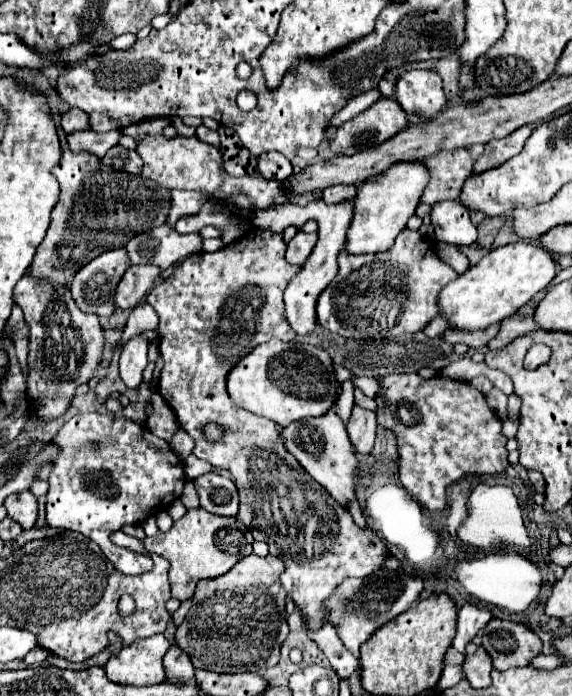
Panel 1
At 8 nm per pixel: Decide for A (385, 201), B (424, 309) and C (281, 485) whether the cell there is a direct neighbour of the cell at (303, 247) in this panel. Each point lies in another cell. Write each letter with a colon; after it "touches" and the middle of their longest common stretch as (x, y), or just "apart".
A: apart
B: apart
C: touches (286, 258)

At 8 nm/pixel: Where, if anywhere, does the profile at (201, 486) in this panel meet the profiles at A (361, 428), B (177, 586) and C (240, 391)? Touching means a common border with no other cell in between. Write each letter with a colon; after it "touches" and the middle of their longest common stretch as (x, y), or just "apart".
A: apart
B: touches (215, 513)
C: apart

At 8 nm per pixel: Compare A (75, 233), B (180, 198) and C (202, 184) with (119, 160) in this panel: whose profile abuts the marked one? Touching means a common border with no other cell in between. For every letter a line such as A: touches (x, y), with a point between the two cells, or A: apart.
A: touches (127, 173)
B: apart
C: touches (142, 161)

